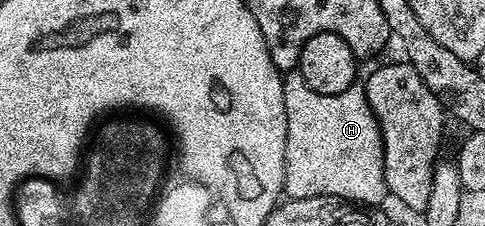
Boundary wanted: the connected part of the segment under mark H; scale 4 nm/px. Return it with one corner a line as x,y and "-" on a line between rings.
299,70
283,76
286,101
286,173
284,195
289,199
315,195
333,195
356,205
380,205
388,195
384,184
384,146
380,136
380,122
368,104
363,86
347,87
342,93
319,95
306,85

